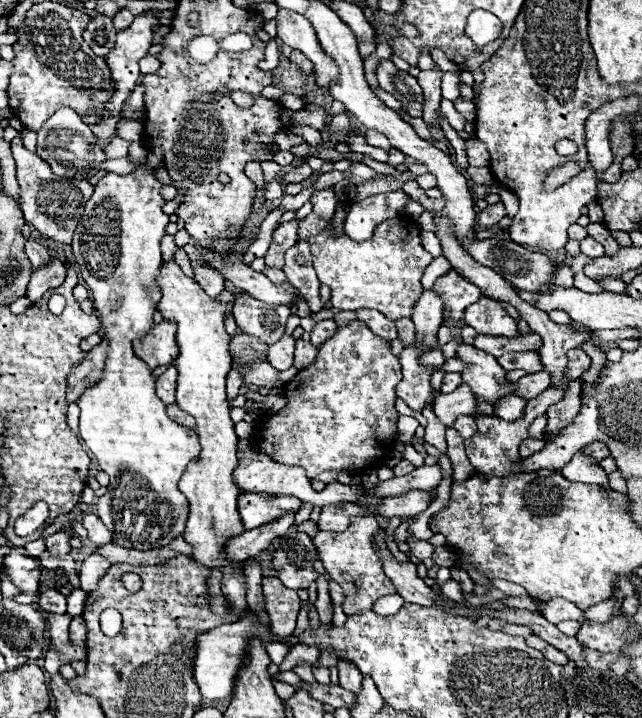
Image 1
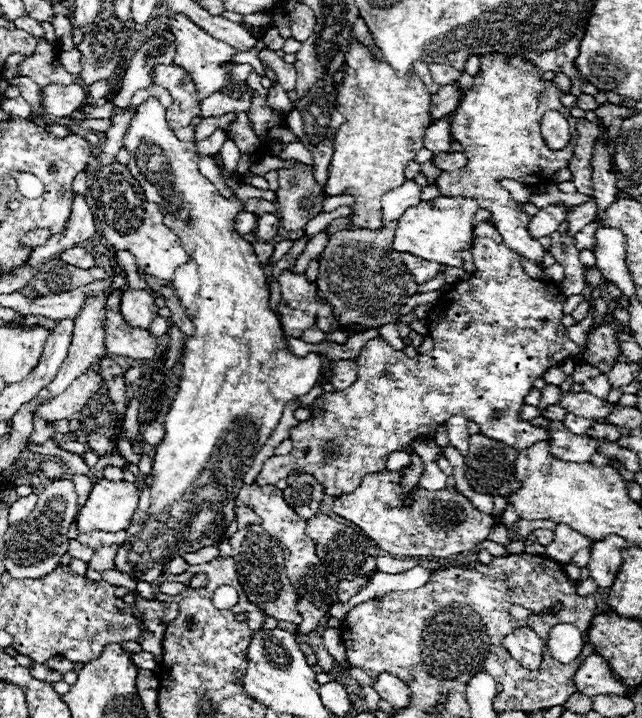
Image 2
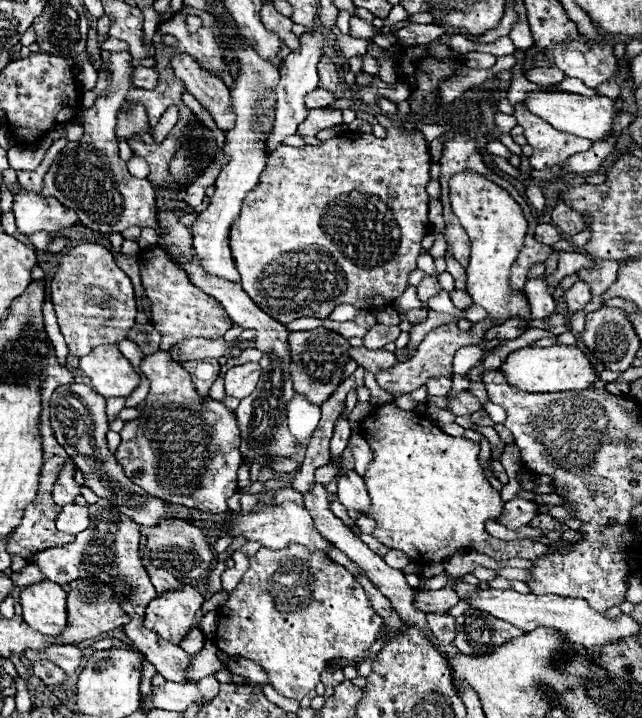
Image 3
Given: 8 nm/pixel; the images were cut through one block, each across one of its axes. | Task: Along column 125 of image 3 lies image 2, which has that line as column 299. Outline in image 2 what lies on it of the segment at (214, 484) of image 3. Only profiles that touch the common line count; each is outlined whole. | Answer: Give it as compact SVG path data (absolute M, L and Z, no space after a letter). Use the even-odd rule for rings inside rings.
M478 222L472 258L478 268L474 276L452 284L452 288L442 292L426 316L425 324L434 348L424 356L408 358L382 338L366 342L360 350L360 372L354 386L350 386L350 390L322 394L314 406L310 406L312 418L308 422L300 422L300 426L292 430L294 450L286 456L268 458L256 476L258 486L276 484L292 472L308 472L322 482L326 494L350 494L360 486L364 474L386 468L389 453L404 451L404 444L412 444L416 438L434 438L438 426L444 426L444 422L454 414L462 414L464 418L478 422L482 434L506 442L516 450L524 450L526 446L550 438L548 430L536 428L526 420L518 420L518 410L536 378L542 378L548 368L580 358L582 354L580 346L566 336L566 328L562 326L562 306L566 296L552 280L532 280L524 272L520 256L504 246L502 236L490 222Z

